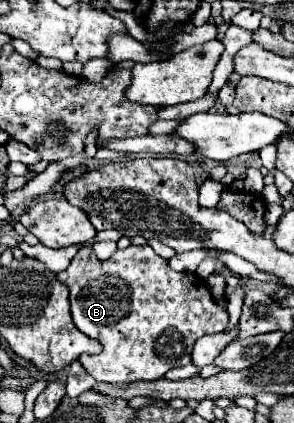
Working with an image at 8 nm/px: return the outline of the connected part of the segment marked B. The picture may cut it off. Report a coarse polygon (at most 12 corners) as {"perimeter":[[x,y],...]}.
{"perimeter":[[150,246],[58,280],[102,352],[98,382],[158,380],[228,324],[196,274]]}

